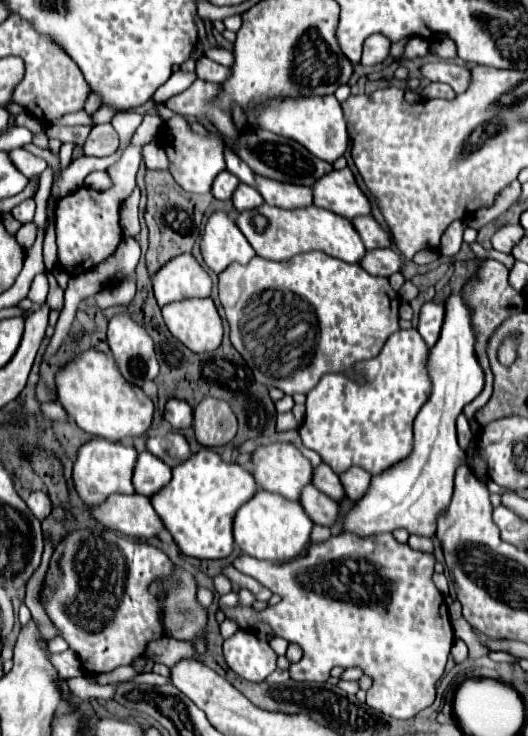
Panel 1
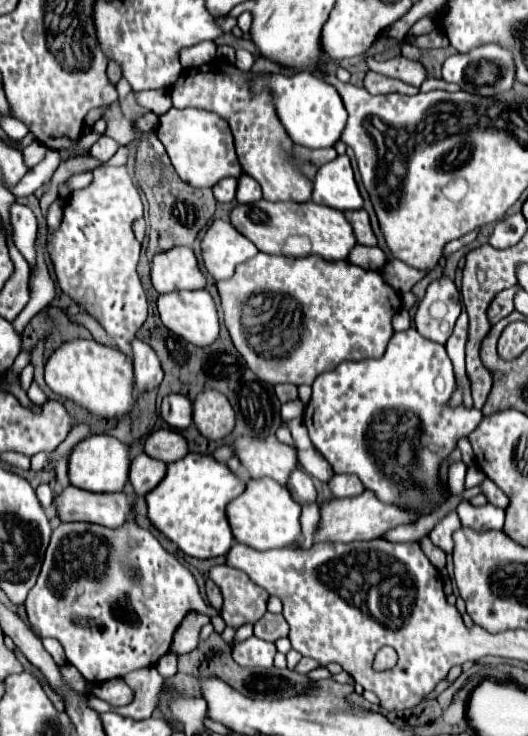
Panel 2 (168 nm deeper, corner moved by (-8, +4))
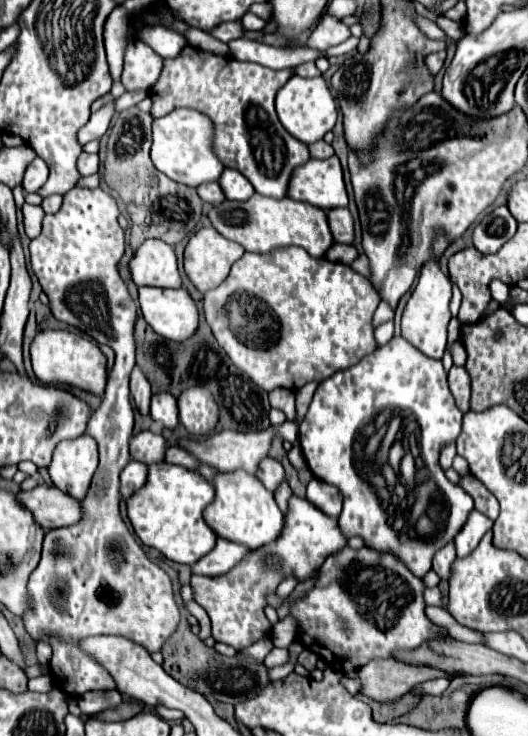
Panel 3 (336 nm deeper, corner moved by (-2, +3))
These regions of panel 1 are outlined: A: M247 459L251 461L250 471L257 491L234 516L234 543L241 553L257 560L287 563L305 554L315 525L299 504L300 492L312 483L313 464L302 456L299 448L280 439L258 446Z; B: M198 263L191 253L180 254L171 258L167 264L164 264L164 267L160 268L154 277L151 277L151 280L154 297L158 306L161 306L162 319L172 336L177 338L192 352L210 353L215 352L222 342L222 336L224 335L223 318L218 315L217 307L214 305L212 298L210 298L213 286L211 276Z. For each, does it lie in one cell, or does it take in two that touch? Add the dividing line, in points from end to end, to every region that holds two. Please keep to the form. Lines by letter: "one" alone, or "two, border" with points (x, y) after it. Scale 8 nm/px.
A: two, border (257, 489), (267, 489), (279, 493), (287, 499), (298, 501)
B: two, border (209, 297), (187, 297), (171, 301), (161, 307)

